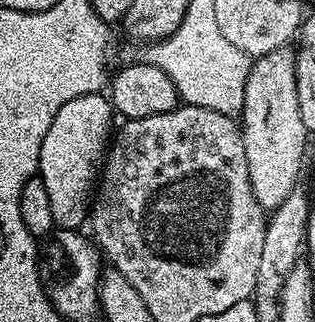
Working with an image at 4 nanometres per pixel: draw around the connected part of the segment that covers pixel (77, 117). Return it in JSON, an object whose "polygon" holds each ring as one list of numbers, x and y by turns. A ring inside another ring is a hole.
{"polygon":[[101,92,71,98,71,102,66,102,59,114,51,118,51,126,47,134,43,134,37,170,43,186,47,186,51,218,57,228,77,230,82,227,80,224,84,220,86,223,90,219,91,201,107,155,113,120,115,121,113,105]]}

